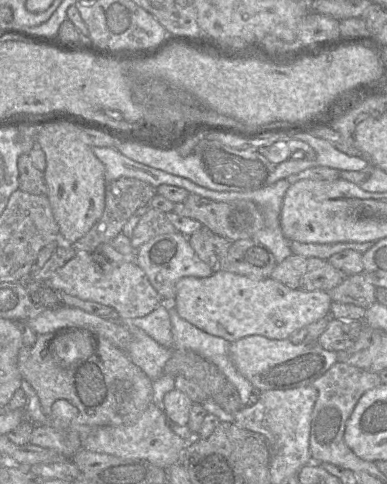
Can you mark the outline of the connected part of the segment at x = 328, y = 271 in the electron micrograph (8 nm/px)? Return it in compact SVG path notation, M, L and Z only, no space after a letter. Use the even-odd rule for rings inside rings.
M307 258L307 270L301 278L299 289L329 291L347 277L347 274L333 267L328 260Z

